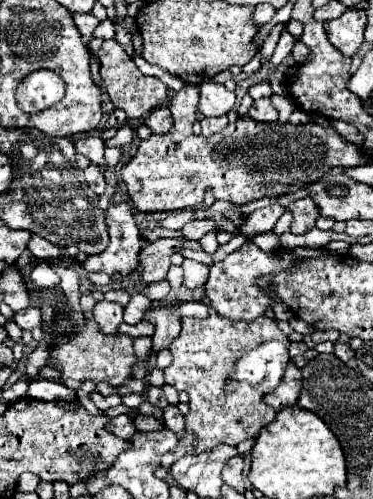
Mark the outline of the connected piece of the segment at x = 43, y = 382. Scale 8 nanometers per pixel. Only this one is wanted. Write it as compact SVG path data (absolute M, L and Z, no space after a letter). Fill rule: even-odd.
M32 379L28 383L28 395L34 399L42 399L42 401L52 401L52 399L78 401L78 395L74 389L68 389L62 383L48 381L48 379Z

